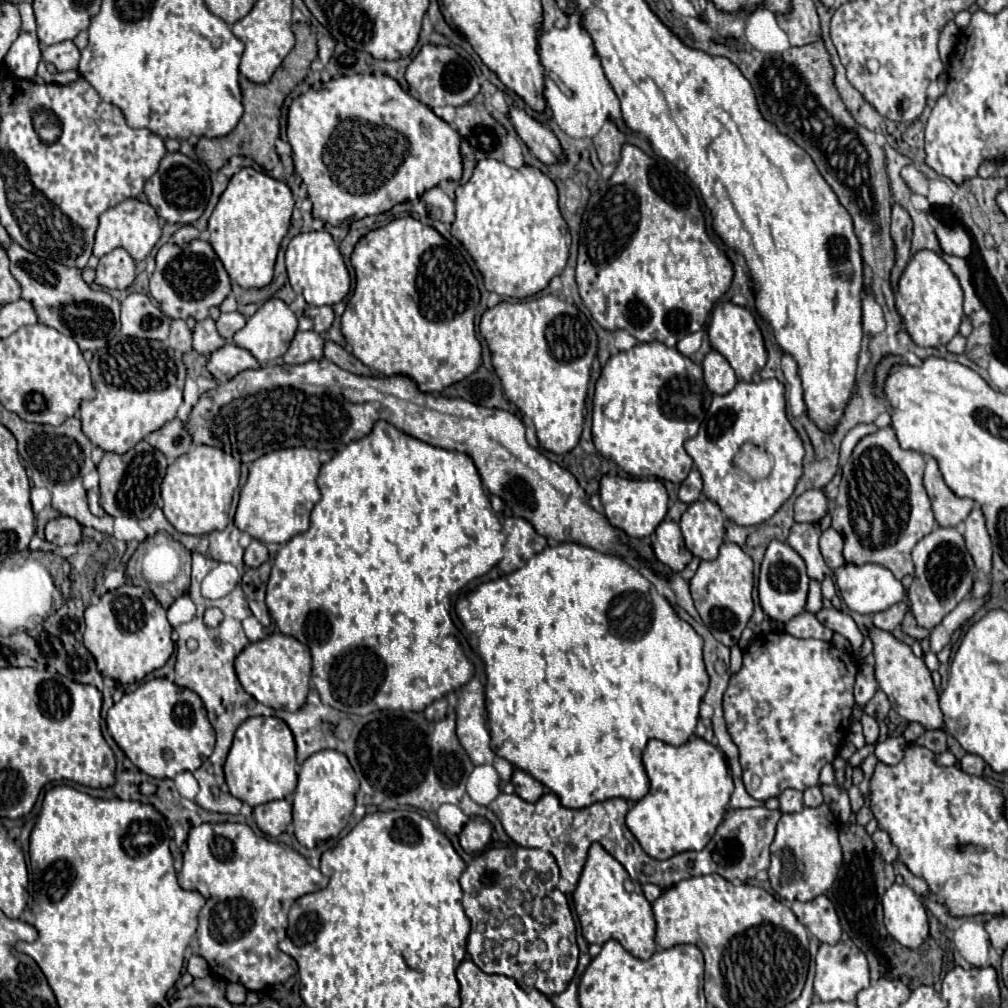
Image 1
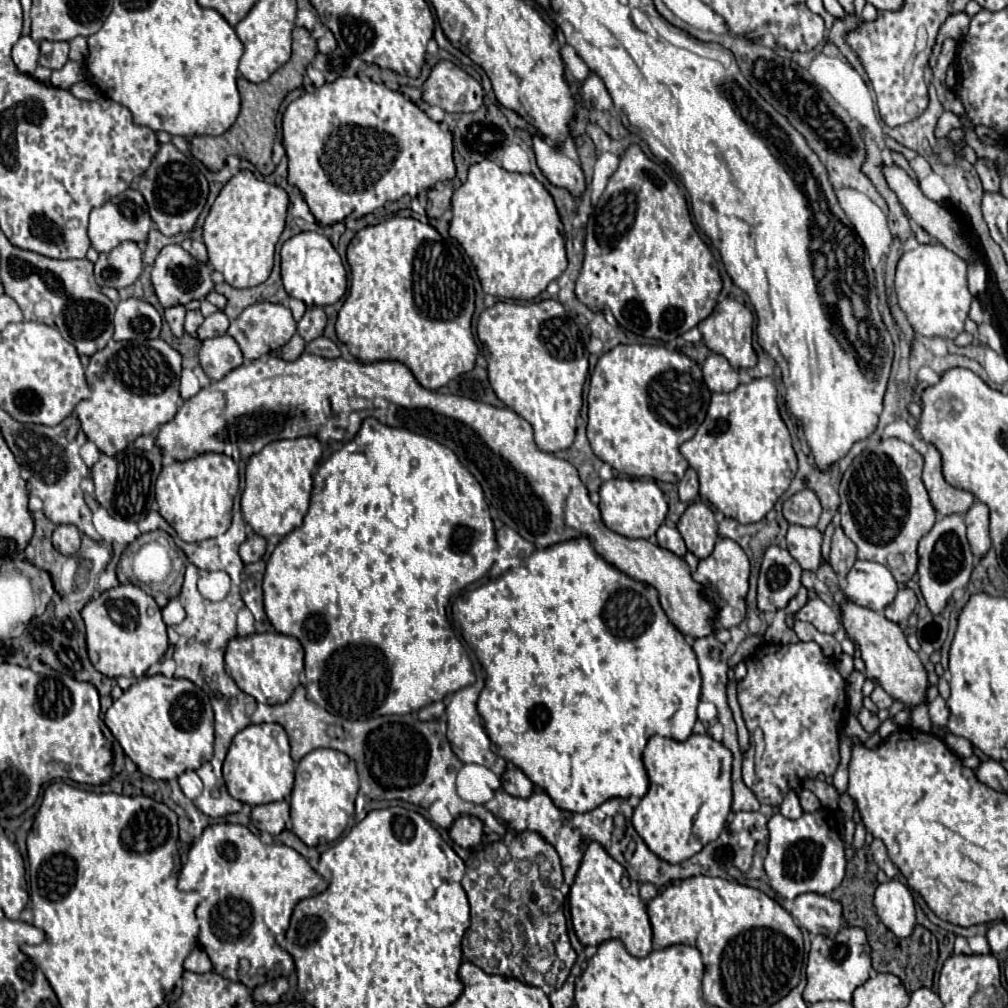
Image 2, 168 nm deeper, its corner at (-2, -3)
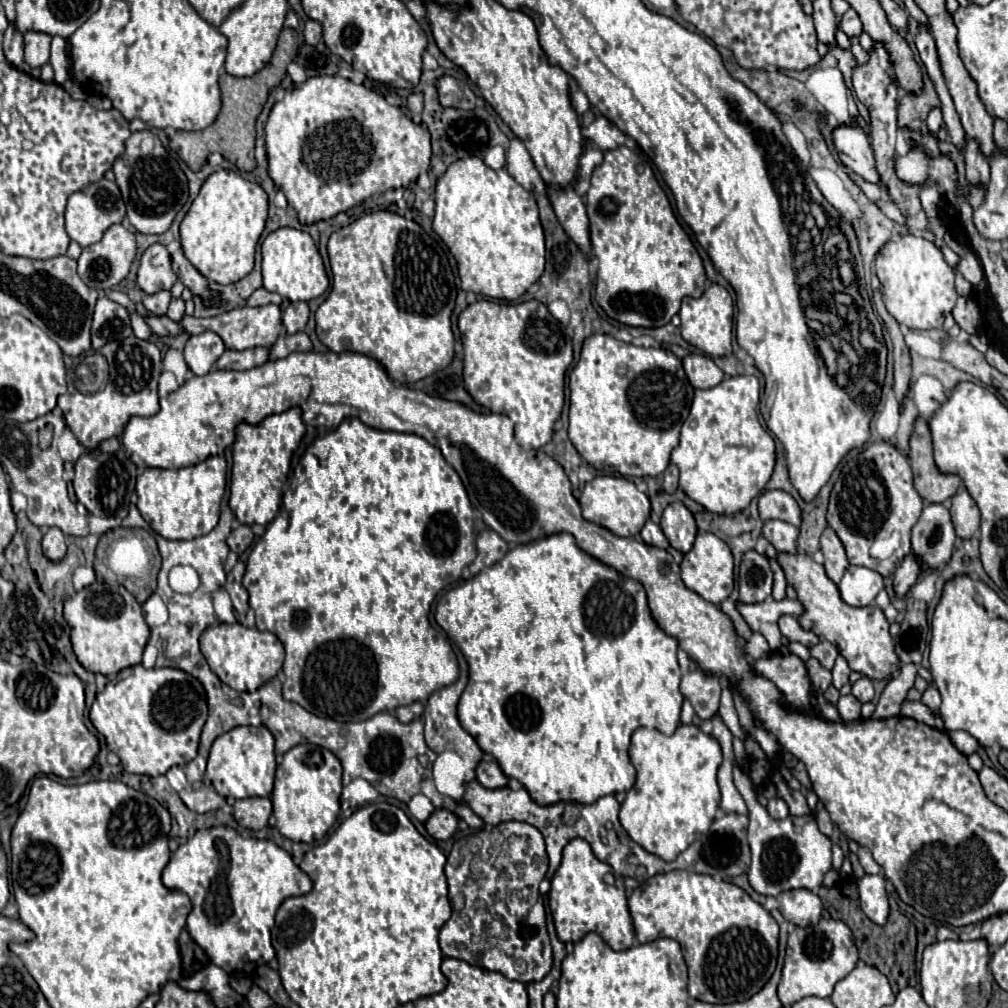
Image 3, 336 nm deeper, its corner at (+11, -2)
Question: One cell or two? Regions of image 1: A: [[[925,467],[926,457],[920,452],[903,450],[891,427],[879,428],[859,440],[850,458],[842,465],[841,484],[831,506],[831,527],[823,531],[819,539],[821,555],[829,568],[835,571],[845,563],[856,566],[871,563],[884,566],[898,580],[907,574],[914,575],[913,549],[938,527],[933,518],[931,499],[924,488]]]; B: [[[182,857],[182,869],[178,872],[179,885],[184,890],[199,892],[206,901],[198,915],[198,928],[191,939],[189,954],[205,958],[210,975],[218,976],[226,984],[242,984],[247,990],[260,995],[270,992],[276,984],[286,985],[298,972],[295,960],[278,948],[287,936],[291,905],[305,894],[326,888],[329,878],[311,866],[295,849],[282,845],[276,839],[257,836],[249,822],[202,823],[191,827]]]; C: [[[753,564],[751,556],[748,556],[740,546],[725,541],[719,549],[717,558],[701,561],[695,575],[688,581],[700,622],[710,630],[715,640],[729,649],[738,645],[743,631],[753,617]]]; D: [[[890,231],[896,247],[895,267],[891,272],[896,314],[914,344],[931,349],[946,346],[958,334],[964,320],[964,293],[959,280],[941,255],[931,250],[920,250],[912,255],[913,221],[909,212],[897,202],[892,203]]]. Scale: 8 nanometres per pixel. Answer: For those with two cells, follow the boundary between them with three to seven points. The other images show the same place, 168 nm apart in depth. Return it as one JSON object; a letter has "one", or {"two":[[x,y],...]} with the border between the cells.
{"A":{"two":[[831,527],[842,538],[841,553],[845,562]]},"B":"one","C":"one","D":{"two":[[912,255],[900,274],[895,288]]}}

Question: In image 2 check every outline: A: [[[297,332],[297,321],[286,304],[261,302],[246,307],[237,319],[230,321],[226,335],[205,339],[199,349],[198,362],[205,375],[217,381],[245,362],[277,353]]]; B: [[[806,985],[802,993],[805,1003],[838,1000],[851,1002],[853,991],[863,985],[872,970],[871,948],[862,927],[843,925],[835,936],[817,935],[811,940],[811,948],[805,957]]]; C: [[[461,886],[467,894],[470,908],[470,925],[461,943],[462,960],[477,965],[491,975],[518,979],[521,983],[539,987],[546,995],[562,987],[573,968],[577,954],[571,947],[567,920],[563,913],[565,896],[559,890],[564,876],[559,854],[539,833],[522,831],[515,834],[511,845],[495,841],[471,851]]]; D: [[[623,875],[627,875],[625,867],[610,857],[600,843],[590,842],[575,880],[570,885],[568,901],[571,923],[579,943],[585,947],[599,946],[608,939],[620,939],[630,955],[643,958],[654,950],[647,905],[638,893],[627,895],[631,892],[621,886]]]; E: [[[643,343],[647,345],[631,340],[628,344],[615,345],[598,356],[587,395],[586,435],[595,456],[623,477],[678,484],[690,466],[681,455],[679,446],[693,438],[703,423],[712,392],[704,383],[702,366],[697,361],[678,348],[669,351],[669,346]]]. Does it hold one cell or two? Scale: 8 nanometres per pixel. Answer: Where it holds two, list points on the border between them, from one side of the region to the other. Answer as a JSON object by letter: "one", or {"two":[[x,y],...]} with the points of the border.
{"A":{"two":[[227,334],[237,343],[245,361]]},"B":"one","C":"one","D":"one","E":"one"}

